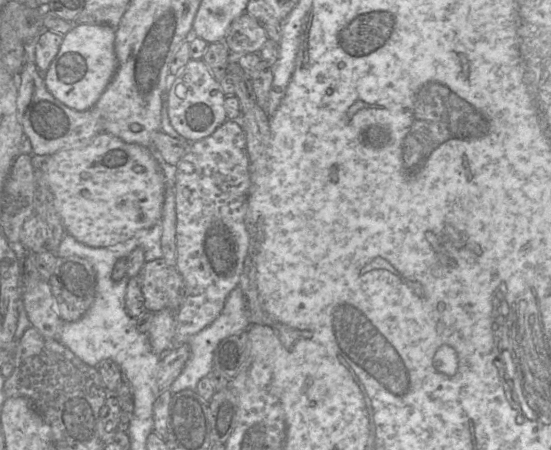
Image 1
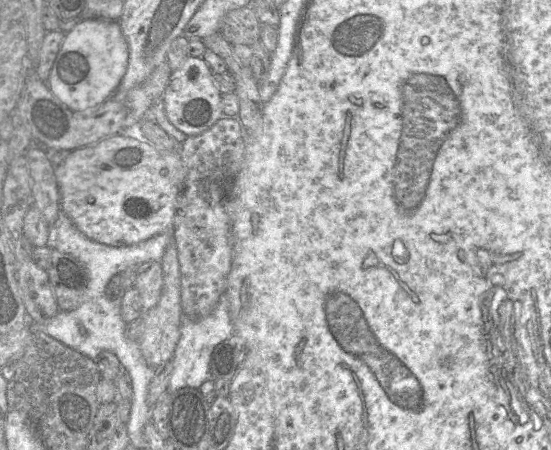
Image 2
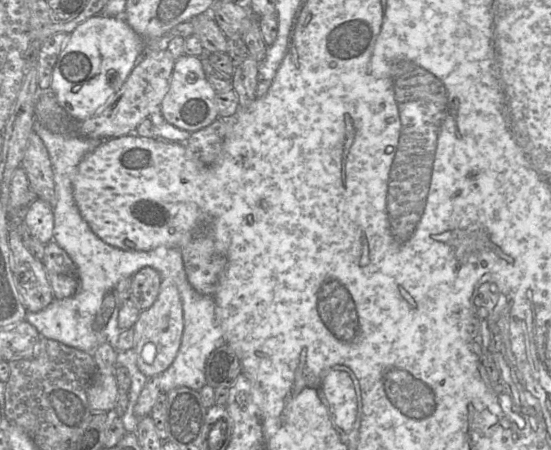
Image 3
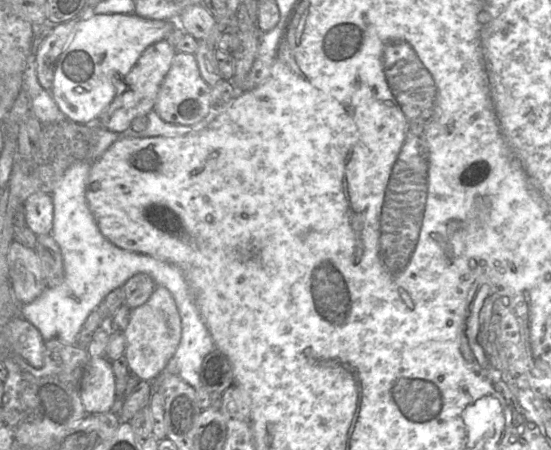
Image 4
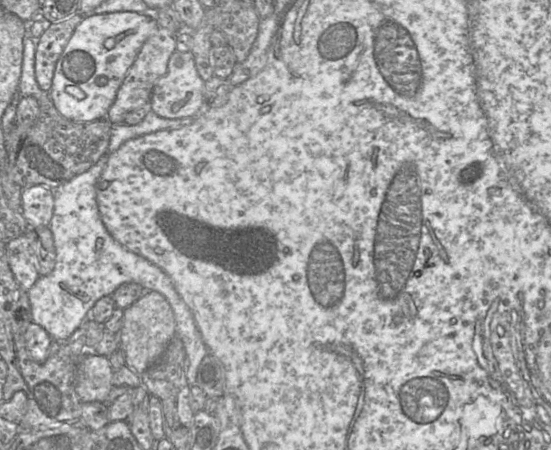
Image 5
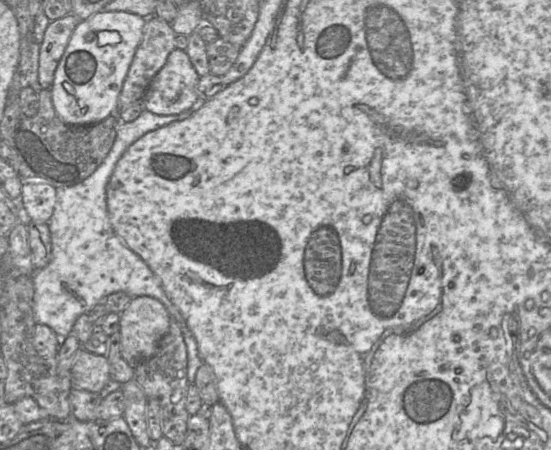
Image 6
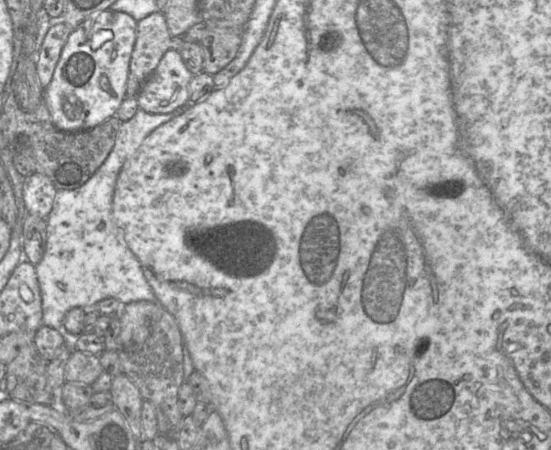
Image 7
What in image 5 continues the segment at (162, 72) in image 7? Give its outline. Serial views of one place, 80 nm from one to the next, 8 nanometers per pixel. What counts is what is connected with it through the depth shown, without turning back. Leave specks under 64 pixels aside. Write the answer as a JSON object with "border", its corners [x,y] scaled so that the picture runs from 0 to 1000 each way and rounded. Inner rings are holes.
{"border":[[[316,113],[305,136],[305,153],[279,191],[269,240],[303,264],[330,264],[358,256],[370,238],[370,178],[359,164],[347,113]]]}

